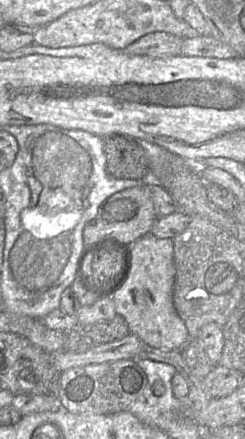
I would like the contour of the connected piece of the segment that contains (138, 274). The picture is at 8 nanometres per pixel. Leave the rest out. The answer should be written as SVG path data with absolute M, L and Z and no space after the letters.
M147 234L132 244L132 265L124 285L114 294L116 313L122 316L128 324L130 334L138 336L145 344L162 350L179 350L189 339L184 321L178 315L174 302L174 244L171 238L156 238Z

